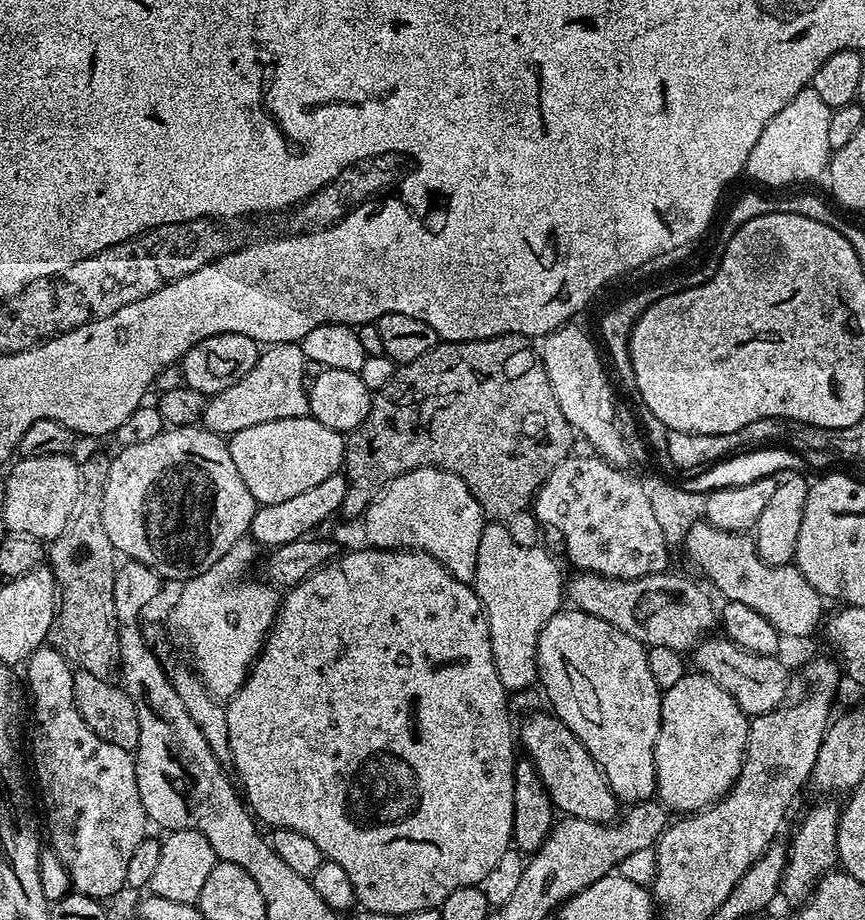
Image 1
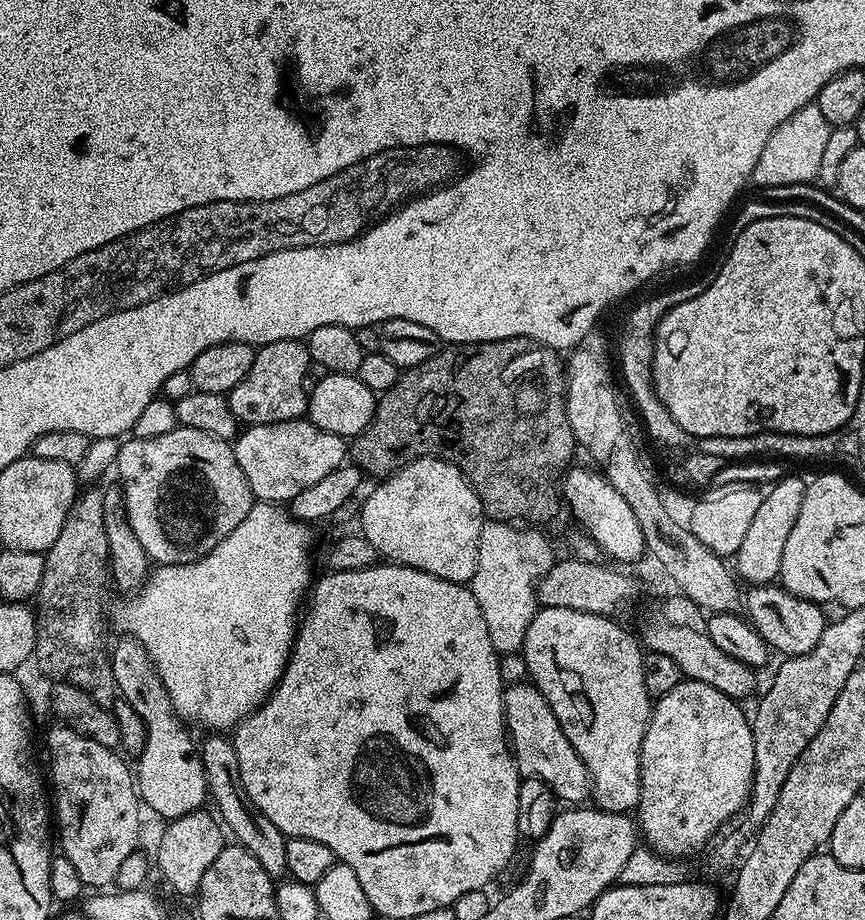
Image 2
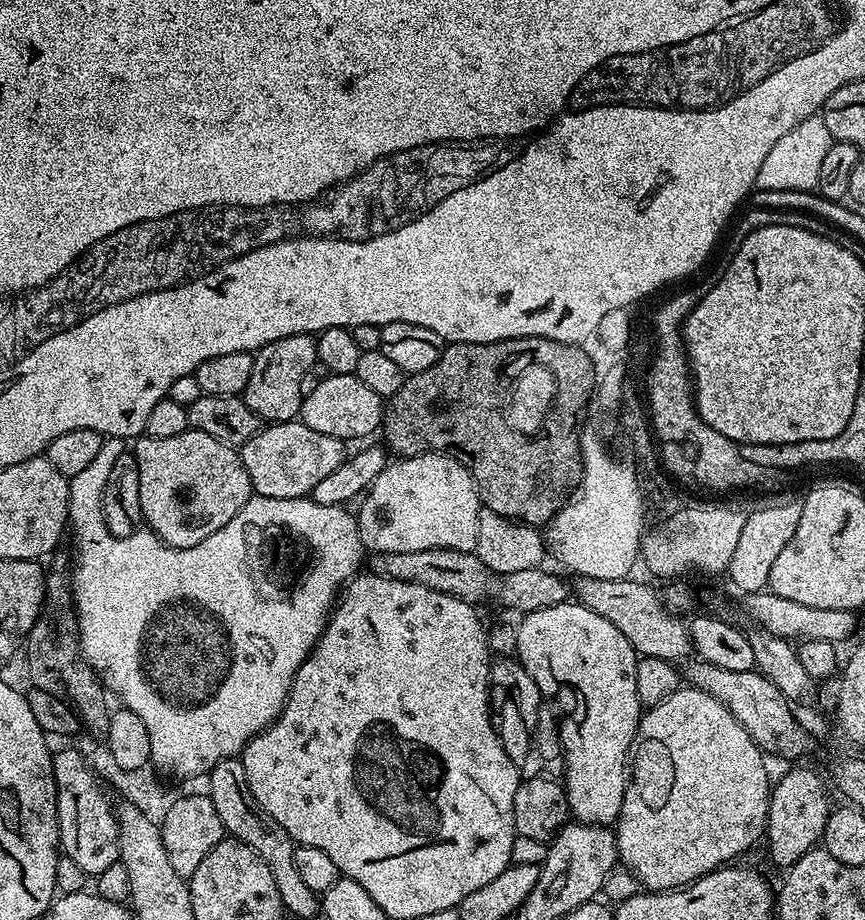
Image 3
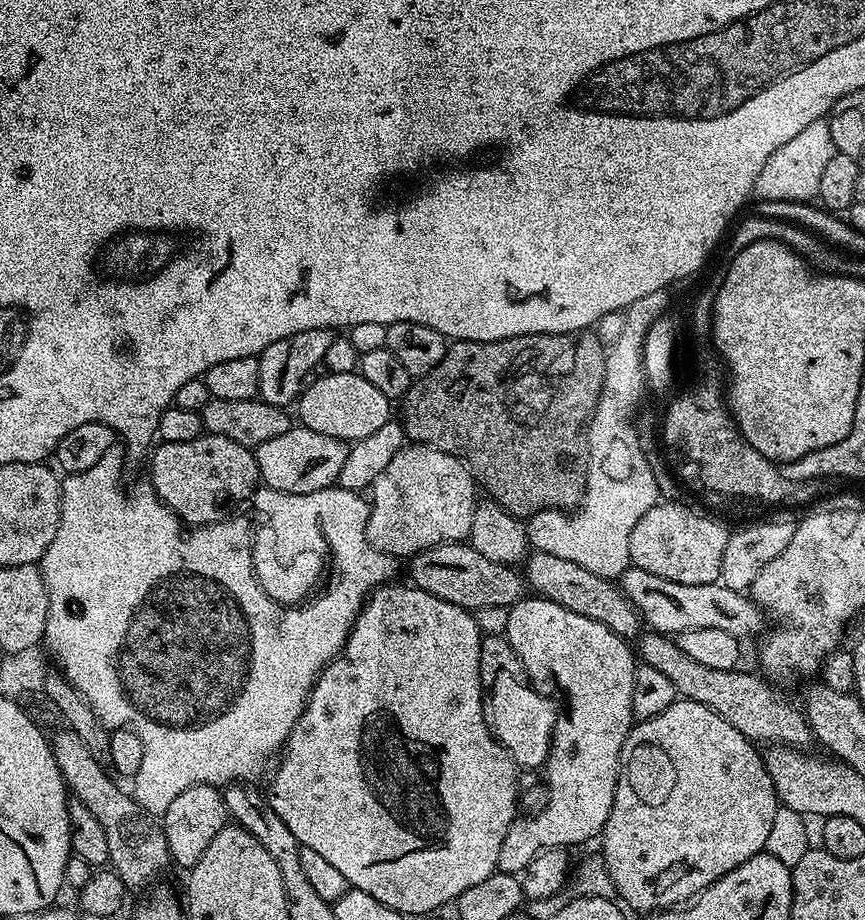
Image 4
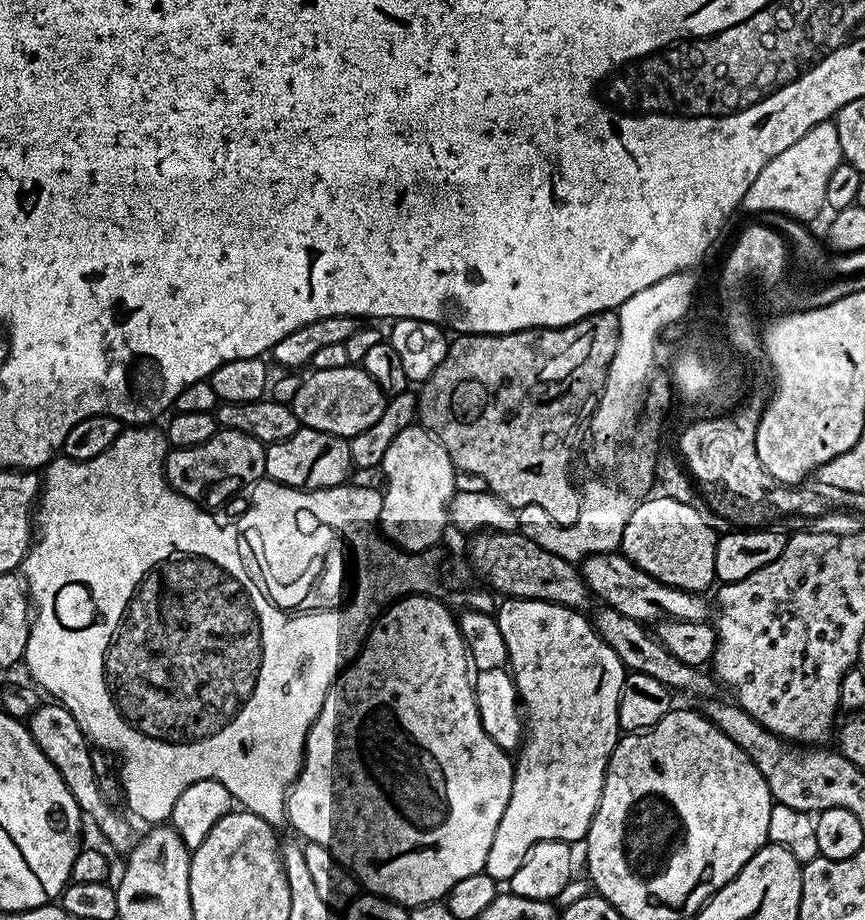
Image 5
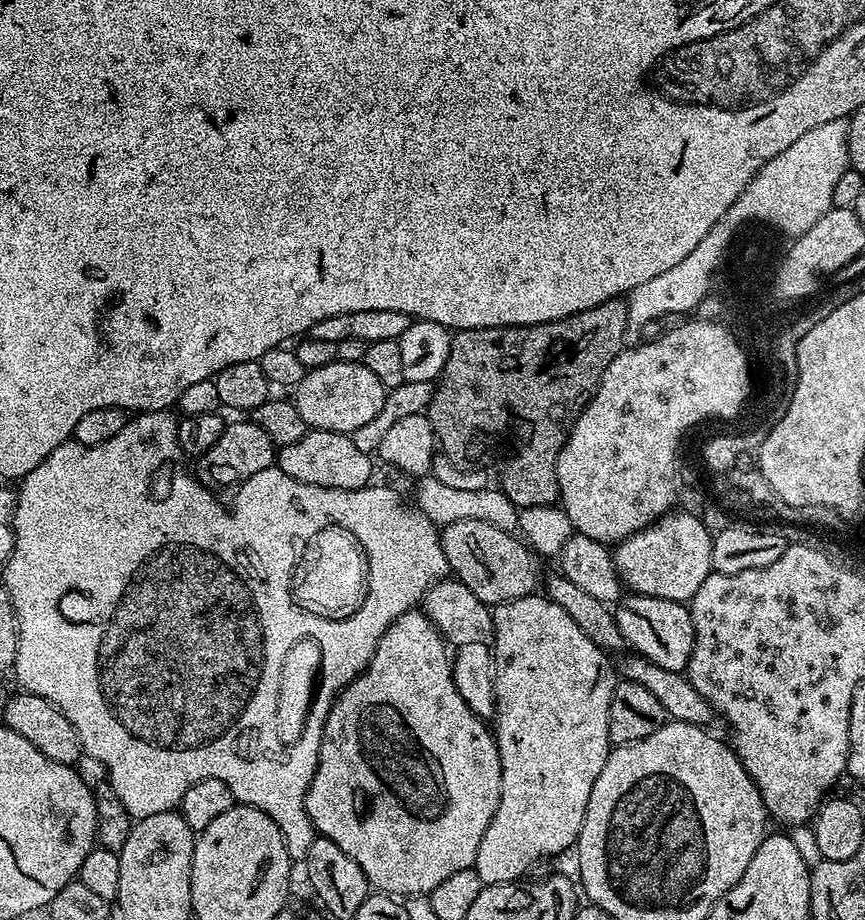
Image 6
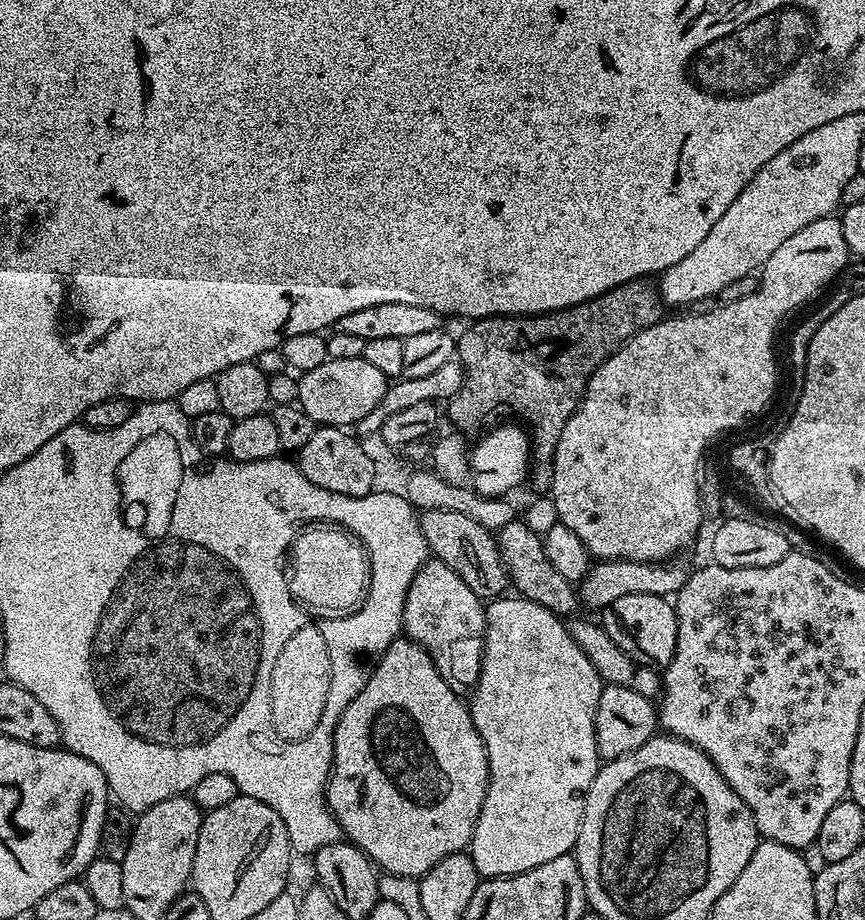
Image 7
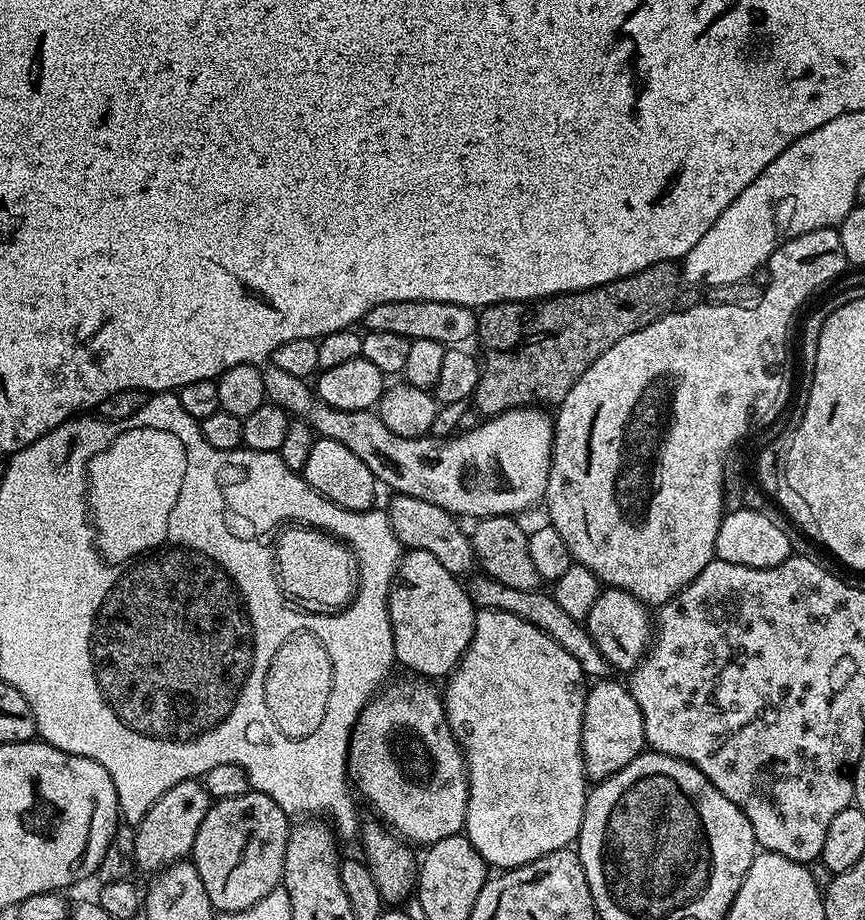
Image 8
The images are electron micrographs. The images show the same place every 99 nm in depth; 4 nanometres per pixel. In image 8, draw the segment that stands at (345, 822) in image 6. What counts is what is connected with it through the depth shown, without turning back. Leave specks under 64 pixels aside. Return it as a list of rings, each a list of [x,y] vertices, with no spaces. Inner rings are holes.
[[[424,678],[410,679],[414,680],[404,680],[393,688],[385,687],[360,712],[348,743],[346,776],[358,796],[360,791],[361,798],[401,840],[412,846],[427,846],[464,832],[468,809],[468,764],[464,761],[460,741],[448,725],[441,693],[432,685],[435,683]]]

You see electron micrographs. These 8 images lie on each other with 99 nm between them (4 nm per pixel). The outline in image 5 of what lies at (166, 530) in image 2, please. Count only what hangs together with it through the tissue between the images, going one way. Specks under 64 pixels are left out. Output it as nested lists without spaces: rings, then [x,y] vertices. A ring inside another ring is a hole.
[[[220,428],[202,446],[189,448],[172,448],[164,459],[164,478],[168,485],[178,494],[190,498],[195,504],[209,510],[216,510],[235,492],[247,489],[257,480],[265,479],[266,446],[258,438],[250,438],[250,434],[242,434],[238,430]]]

